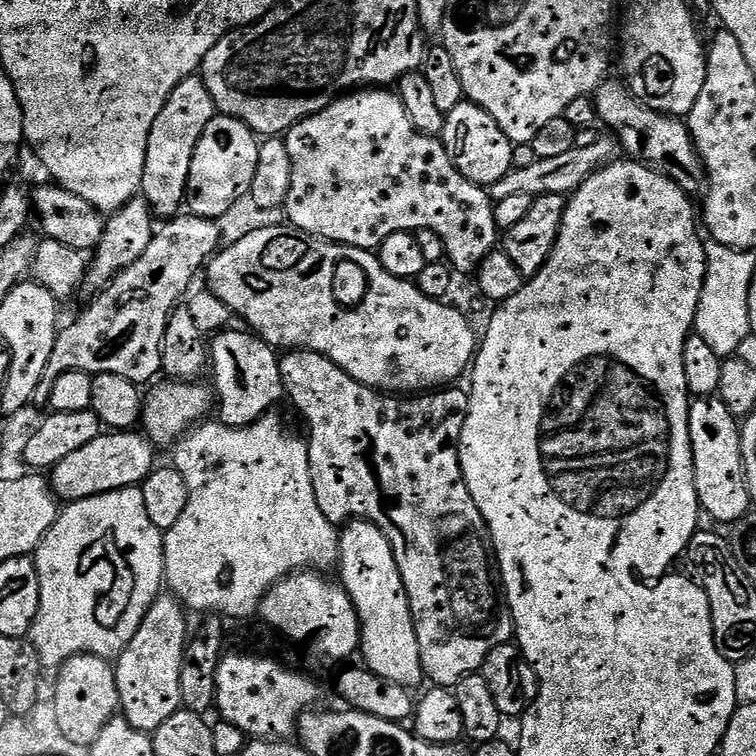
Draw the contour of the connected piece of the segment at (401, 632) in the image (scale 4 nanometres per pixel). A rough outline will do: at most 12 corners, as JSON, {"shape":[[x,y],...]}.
{"shape":[[369,520],[340,532],[339,583],[363,663],[409,690],[425,679],[392,543]]}

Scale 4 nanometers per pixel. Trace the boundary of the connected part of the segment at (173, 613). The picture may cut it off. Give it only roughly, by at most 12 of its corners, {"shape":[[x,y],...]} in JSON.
{"shape":[[157,596],[115,661],[119,711],[154,733],[181,711],[186,609]]}

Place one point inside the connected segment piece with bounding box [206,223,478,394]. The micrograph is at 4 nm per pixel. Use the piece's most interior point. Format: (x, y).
(296, 292)

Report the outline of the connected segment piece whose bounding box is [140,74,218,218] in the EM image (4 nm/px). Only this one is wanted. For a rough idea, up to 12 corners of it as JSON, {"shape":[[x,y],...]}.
{"shape":[[203,75],[170,94],[146,142],[140,192],[181,215],[190,162],[217,116]]}

